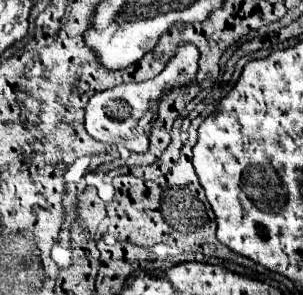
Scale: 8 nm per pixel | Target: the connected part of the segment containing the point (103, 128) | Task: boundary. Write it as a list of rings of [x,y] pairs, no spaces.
[[[182,45],[182,47],[178,47],[178,61],[172,59],[156,79],[142,81],[142,83],[124,83],[124,85],[96,93],[86,105],[88,135],[106,145],[124,147],[134,153],[146,153],[148,145],[150,145],[152,127],[158,119],[160,99],[174,85],[188,85],[196,77],[198,59],[200,59],[200,51],[194,45]]]

